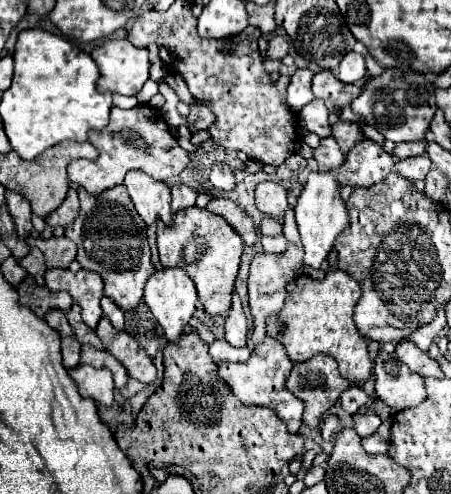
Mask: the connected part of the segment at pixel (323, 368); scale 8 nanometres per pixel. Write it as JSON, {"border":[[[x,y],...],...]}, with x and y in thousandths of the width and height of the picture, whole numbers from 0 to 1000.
{"border":[[[698,719],[690,731],[676,735],[654,735],[650,751],[636,767],[636,787],[659,800],[676,816],[676,836],[672,836],[672,856],[685,860],[690,868],[703,868],[712,860],[712,848],[721,832],[747,816],[752,800],[769,787],[774,771],[761,767],[747,751],[747,731],[725,723],[725,719]]]}

